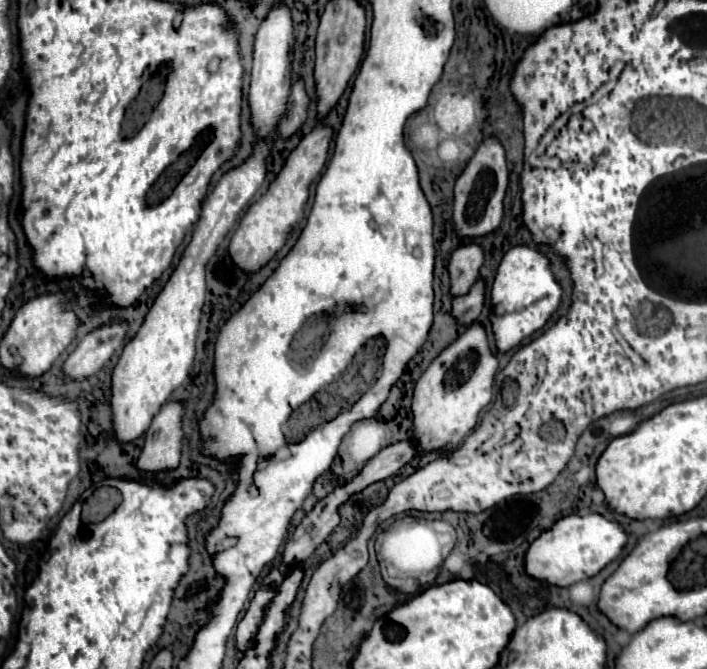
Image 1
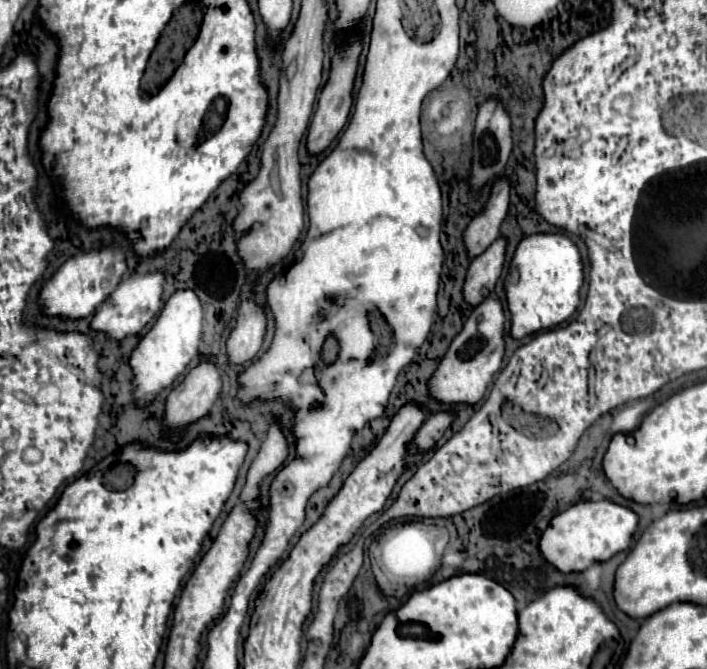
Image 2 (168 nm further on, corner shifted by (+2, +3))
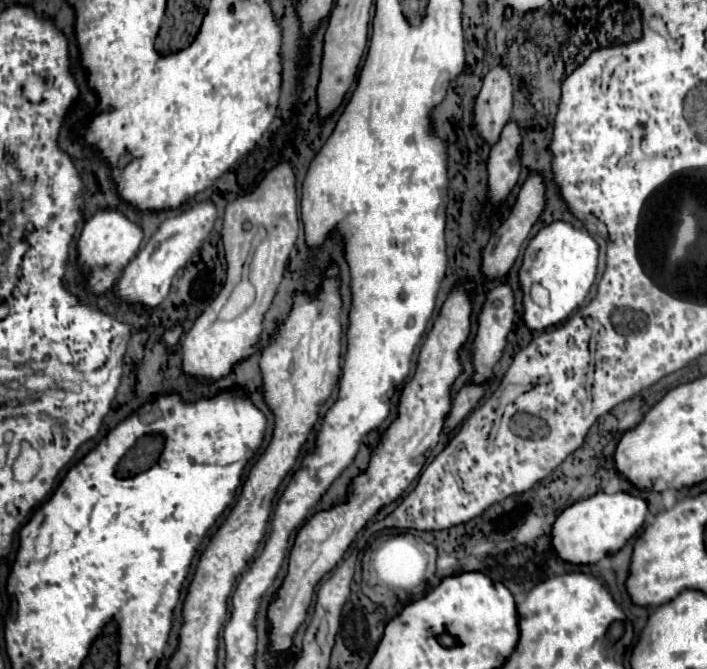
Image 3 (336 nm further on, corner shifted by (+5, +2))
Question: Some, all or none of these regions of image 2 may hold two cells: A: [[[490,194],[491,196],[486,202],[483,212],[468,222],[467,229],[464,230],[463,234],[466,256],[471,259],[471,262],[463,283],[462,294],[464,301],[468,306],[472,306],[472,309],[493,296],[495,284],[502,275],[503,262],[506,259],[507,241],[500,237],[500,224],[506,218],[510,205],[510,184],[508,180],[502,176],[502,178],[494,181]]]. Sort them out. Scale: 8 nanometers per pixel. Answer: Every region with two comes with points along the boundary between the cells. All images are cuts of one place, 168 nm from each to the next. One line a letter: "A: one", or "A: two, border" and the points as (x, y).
A: two, border (499, 237), (479, 255), (471, 259)

